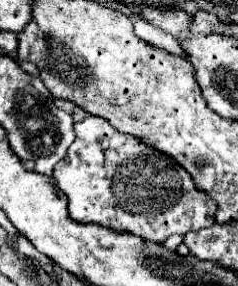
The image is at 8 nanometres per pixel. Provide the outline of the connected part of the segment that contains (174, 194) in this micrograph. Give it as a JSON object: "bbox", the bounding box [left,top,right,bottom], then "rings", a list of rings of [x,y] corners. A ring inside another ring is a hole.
{"bbox":[53,115,217,243],"rings":[[[93,115],[81,123],[75,123],[75,135],[77,137],[67,149],[67,155],[57,163],[53,173],[57,189],[65,193],[69,201],[69,215],[73,221],[97,223],[113,231],[127,231],[141,237],[143,241],[153,243],[163,243],[171,235],[185,235],[215,223],[217,203],[209,197],[209,193],[205,195],[205,191],[195,187],[191,175],[173,157],[133,135],[119,133],[109,125],[109,121]]]}

